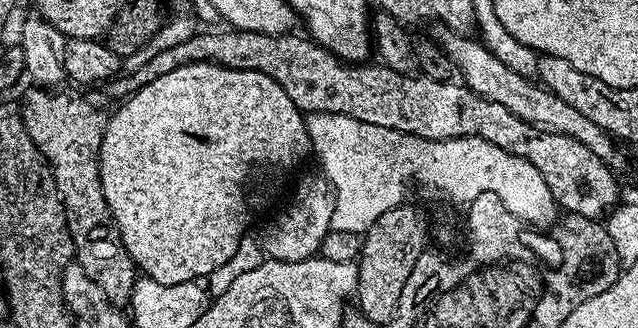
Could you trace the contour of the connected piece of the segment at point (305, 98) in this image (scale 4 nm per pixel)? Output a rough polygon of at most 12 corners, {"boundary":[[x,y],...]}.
{"boundary":[[221,27],[108,82],[187,63],[275,79],[302,113],[527,159],[566,214],[622,200],[610,162],[465,84],[350,63],[296,32]]}

